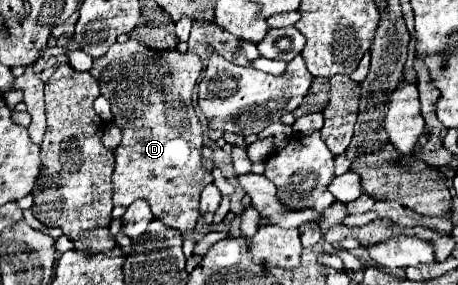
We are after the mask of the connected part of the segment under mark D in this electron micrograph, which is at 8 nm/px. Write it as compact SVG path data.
M137 41L115 43L111 49L97 57L91 67L91 75L97 79L101 93L111 101L113 121L123 131L123 141L115 151L115 171L113 171L113 205L129 205L139 197L151 203L155 219L165 225L179 229L181 233L191 233L199 219L199 199L205 186L213 182L213 177L202 163L203 131L195 115L191 93L201 75L201 59L195 53L179 55L173 51L145 49Z

